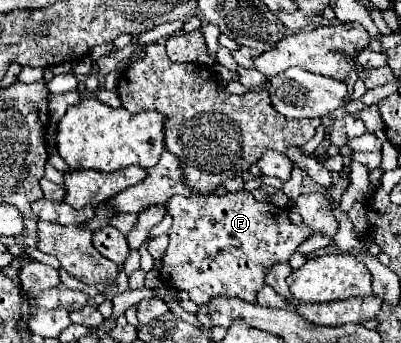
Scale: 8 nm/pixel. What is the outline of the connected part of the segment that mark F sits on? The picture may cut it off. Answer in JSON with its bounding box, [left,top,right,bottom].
[162,191,312,305]

